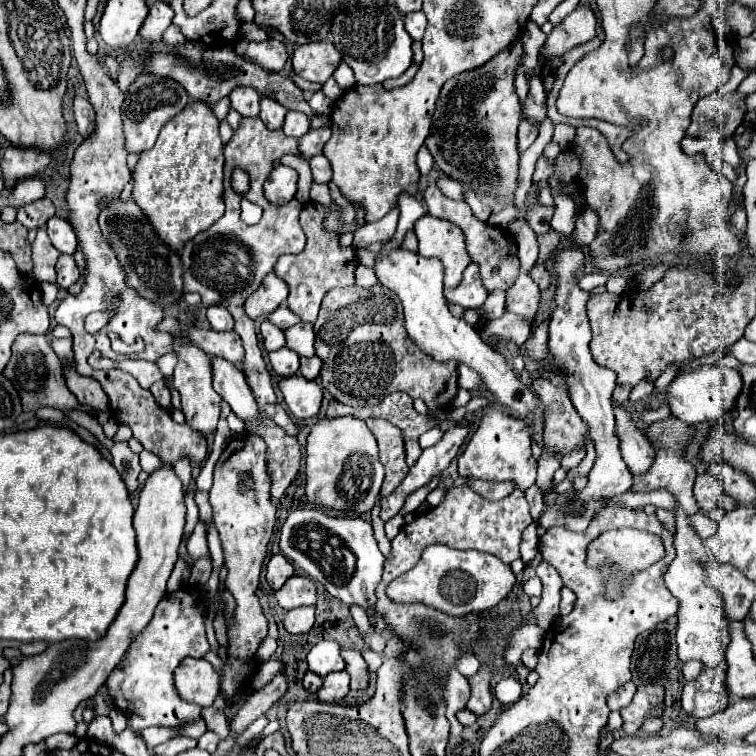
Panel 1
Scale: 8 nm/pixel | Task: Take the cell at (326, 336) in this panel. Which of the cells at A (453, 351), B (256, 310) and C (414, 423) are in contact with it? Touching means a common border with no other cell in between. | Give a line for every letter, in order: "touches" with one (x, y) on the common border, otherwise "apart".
A: touches (405, 327)
B: apart
C: touches (398, 391)

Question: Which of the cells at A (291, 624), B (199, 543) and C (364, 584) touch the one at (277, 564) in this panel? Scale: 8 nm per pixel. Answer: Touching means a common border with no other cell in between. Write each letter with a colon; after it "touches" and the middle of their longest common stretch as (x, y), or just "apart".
A: apart
B: apart
C: touches (288, 559)

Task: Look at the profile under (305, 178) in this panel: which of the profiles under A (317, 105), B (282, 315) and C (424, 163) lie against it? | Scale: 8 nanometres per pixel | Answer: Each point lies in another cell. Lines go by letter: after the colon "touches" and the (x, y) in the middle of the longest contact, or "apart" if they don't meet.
A: apart
B: apart
C: apart

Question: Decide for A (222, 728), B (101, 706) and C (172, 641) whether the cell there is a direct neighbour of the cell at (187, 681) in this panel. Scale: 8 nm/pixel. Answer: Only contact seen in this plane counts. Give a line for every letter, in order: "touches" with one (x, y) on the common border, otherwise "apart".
A: touches (212, 704)
B: apart
C: touches (175, 685)

